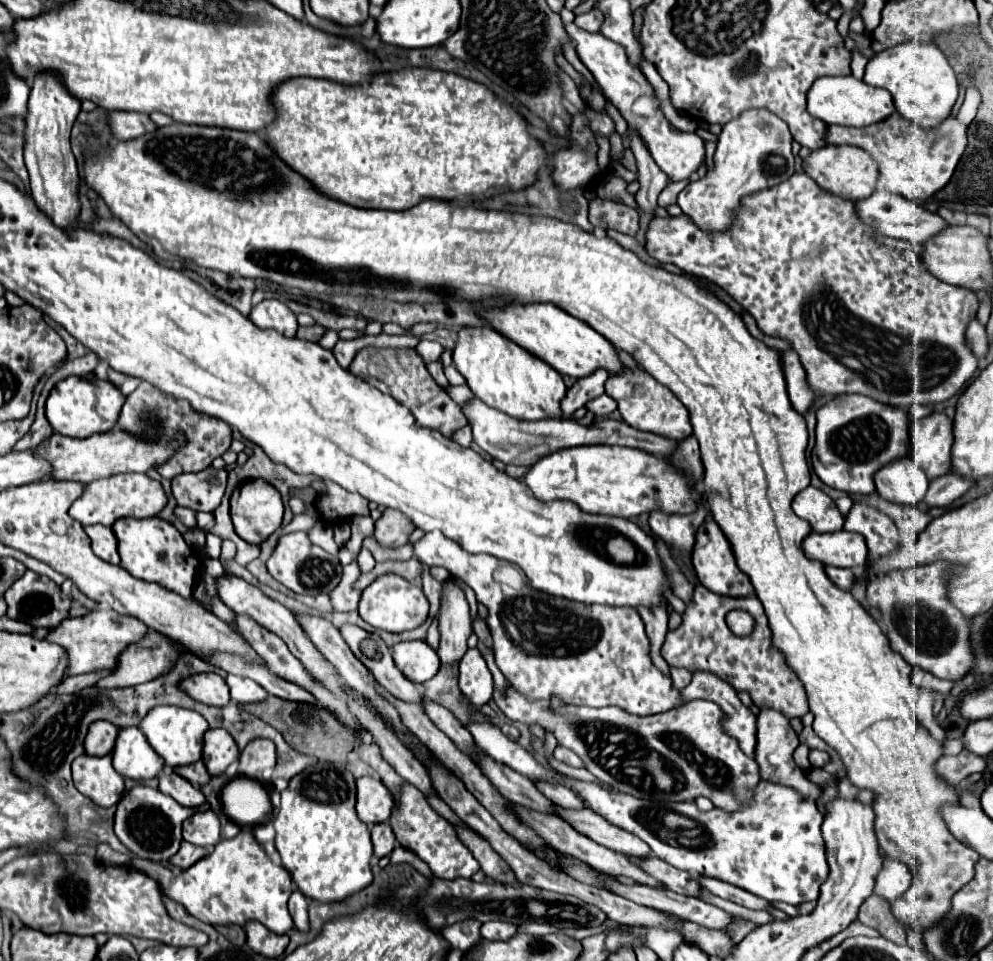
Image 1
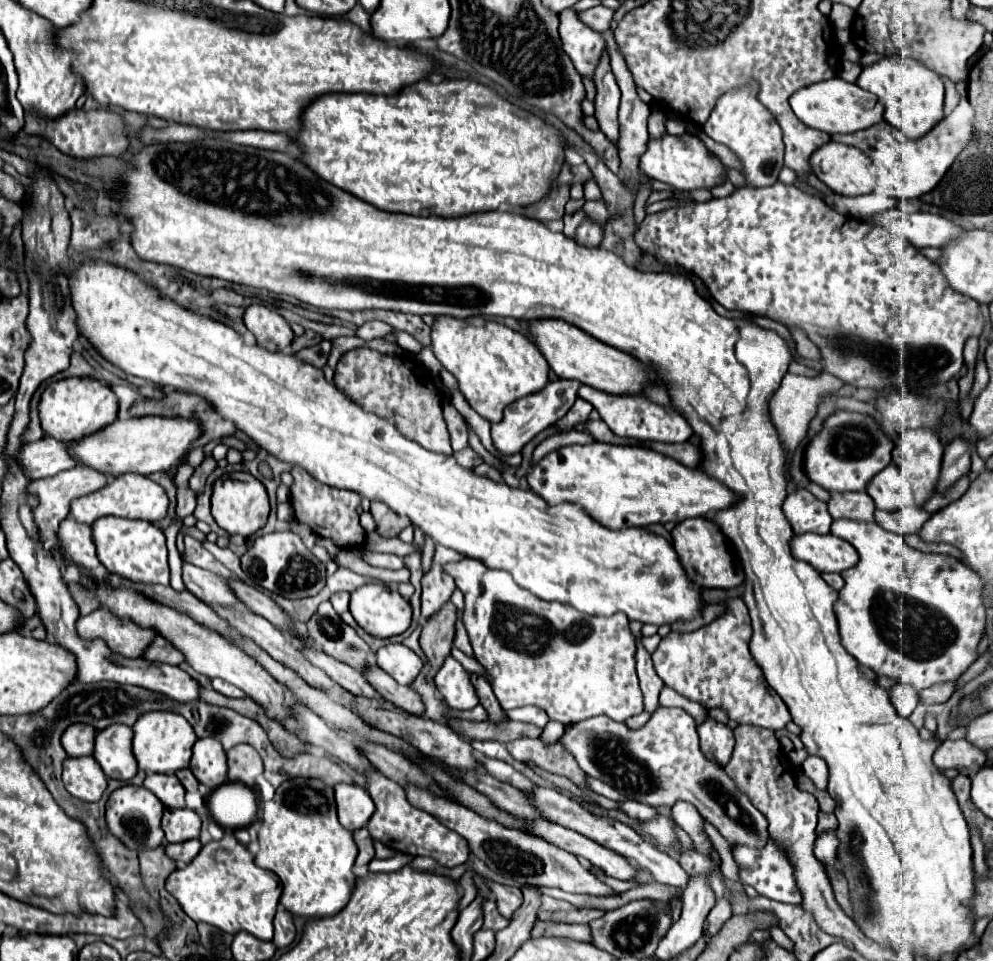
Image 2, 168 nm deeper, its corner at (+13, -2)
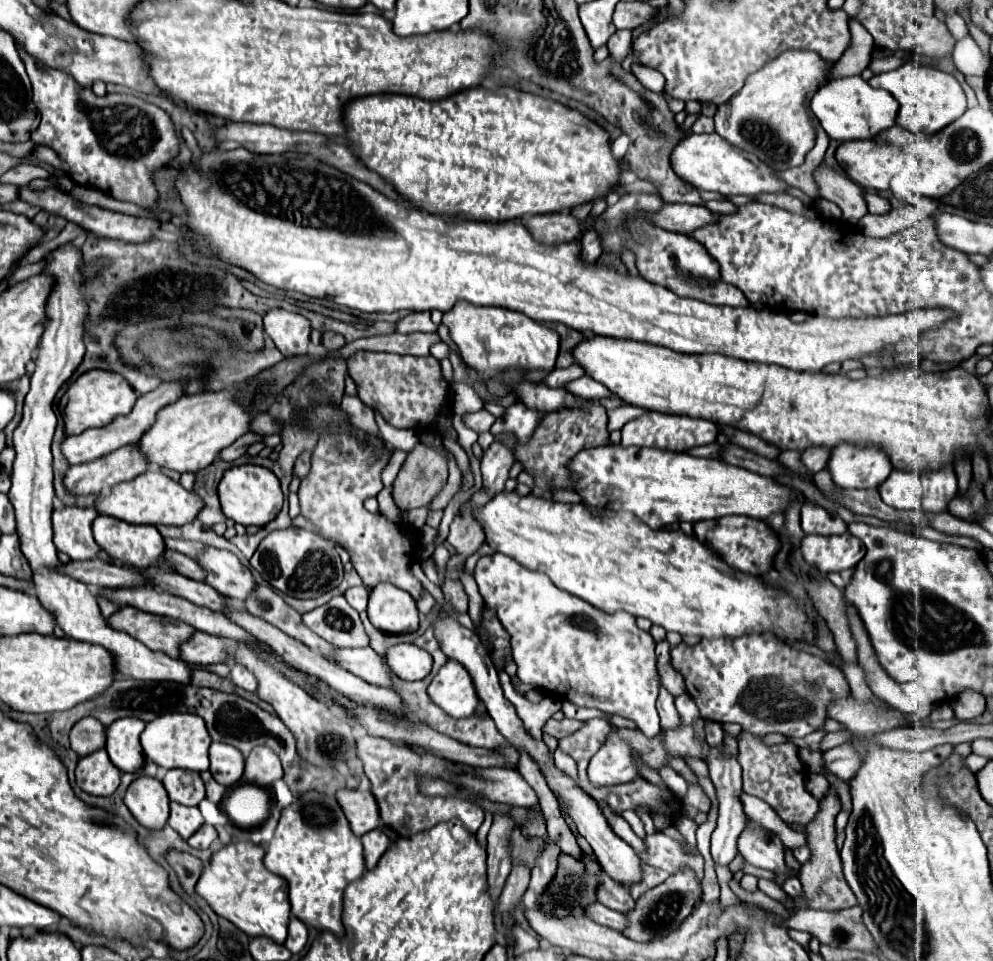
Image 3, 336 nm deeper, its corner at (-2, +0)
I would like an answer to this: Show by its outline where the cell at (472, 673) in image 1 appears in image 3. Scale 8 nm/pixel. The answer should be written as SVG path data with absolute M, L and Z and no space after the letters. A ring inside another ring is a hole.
M448 660L428 686L430 700L452 718L468 718L476 710L478 694L462 664Z

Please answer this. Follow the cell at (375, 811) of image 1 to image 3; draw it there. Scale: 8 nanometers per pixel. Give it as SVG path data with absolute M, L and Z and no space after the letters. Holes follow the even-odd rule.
M338 790L336 800L348 818L352 832L360 838L362 834L380 826L380 812L374 796L360 790Z

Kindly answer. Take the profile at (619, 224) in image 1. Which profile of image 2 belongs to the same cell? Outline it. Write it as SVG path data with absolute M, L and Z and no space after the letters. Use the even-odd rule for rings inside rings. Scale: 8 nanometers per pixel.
M583 208L573 212L573 214L565 214L563 222L565 222L565 230L563 230L565 236L577 240L579 244L587 244L587 246L599 246L601 244L603 224L589 218Z

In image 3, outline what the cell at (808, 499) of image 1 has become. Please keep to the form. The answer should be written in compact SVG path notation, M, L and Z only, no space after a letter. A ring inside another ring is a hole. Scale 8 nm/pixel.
M802 506L802 530L804 534L822 534L822 536L828 536L828 534L844 534L848 530L846 522L834 514L834 512L828 512L826 508L822 506Z

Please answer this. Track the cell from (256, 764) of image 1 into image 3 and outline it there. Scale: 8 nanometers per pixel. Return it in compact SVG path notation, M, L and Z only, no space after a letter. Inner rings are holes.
M256 746L246 758L246 782L252 782L256 786L270 786L274 780L280 780L282 774L284 772L280 758L272 750L268 750L268 746Z

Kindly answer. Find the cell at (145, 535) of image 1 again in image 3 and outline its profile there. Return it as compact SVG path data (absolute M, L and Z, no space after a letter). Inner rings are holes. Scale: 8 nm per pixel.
M98 514L96 516L96 522L92 522L92 532L94 532L94 538L98 542L98 546L102 550L106 550L114 560L120 560L122 564L126 566L134 566L134 568L148 568L148 566L166 566L170 568L162 554L166 552L166 544L164 544L164 538L160 536L160 532L156 530L156 526L148 526L148 524L128 524L124 520L118 520L118 518L112 518L112 516L104 516L104 514Z

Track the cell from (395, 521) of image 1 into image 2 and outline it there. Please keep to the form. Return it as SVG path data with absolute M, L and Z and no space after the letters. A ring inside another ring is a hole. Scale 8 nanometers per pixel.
M371 502L371 514L377 524L377 534L381 534L383 538L395 538L405 526L409 526L407 518L397 516L383 502Z

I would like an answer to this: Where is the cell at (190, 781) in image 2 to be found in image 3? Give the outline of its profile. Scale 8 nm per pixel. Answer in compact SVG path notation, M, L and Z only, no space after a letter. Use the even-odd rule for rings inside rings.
M206 770L206 772L202 772L202 780L204 780L204 784L206 784L206 798L208 798L210 802L218 804L218 802L224 798L226 788L224 788L224 786L220 786L220 784L212 778L212 774L210 774L208 770Z

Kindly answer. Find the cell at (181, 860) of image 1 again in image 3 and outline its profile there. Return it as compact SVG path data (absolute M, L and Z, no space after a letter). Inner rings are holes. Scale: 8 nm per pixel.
M204 824L196 834L192 834L192 838L188 838L188 844L192 848L208 848L216 838L218 838L216 828L210 824Z

